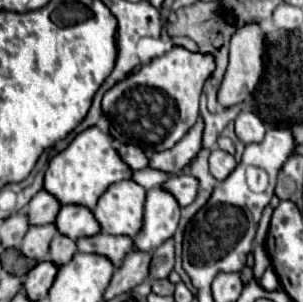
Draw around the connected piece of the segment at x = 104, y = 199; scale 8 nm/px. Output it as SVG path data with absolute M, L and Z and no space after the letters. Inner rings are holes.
M132 179L118 181L106 189L92 213L104 233L134 237L136 229L140 229L144 197L144 187Z

